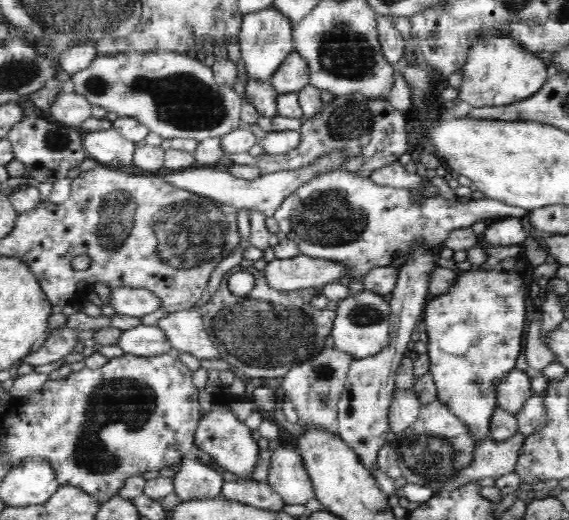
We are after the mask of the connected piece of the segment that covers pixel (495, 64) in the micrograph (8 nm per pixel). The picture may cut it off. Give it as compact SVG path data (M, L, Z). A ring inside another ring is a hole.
M490 27L484 32L484 38L480 38L481 42L470 47L469 62L462 70L464 79L458 89L458 97L470 106L484 108L524 102L541 92L550 78L551 71L548 70L546 61L516 47L512 41L499 36L497 32L496 27Z

